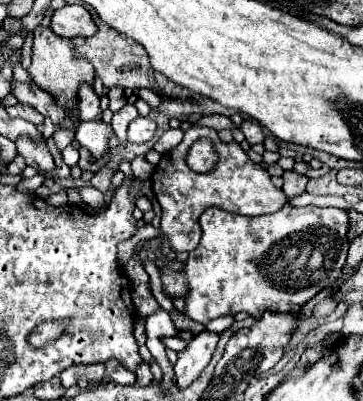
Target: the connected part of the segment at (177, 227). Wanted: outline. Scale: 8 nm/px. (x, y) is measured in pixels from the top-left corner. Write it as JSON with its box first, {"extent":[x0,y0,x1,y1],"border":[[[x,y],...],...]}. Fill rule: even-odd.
{"extent":[151,126,287,254],"border":[[[207,126],[189,128],[185,132],[181,144],[161,156],[161,160],[155,166],[153,176],[151,176],[151,188],[155,192],[155,198],[161,204],[161,222],[159,222],[161,236],[159,236],[159,240],[161,242],[167,240],[171,250],[177,254],[191,252],[197,248],[197,244],[201,240],[199,216],[209,206],[219,206],[223,210],[243,214],[243,216],[261,216],[261,214],[277,212],[287,202],[283,190],[271,182],[271,176],[267,174],[267,170],[261,164],[255,164],[237,142],[229,142],[229,144],[221,142],[217,132]],[[201,136],[211,138],[217,148],[217,154],[219,154],[219,162],[209,174],[193,172],[185,164],[187,150]]]}

